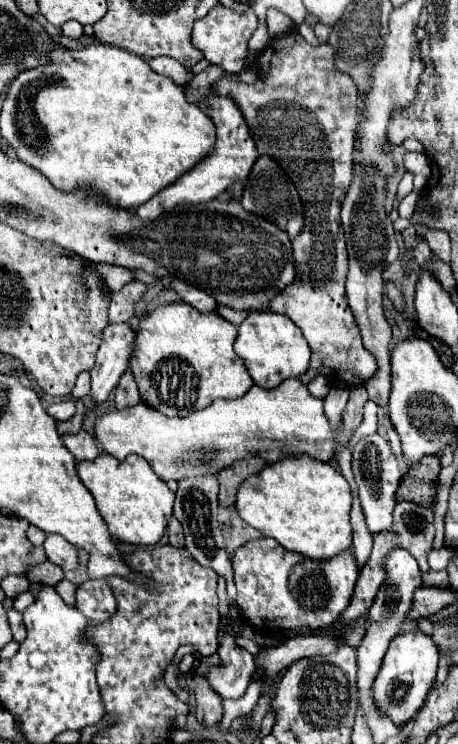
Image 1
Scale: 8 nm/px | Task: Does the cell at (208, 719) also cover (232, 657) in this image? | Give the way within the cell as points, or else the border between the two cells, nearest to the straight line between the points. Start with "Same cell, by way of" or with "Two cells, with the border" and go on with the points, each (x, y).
Two cells, with the border (217, 652), (220, 656), (220, 665), (218, 667), (213, 667), (208, 672), (207, 677), (209, 683), (211, 684), (211, 687), (224, 700)

